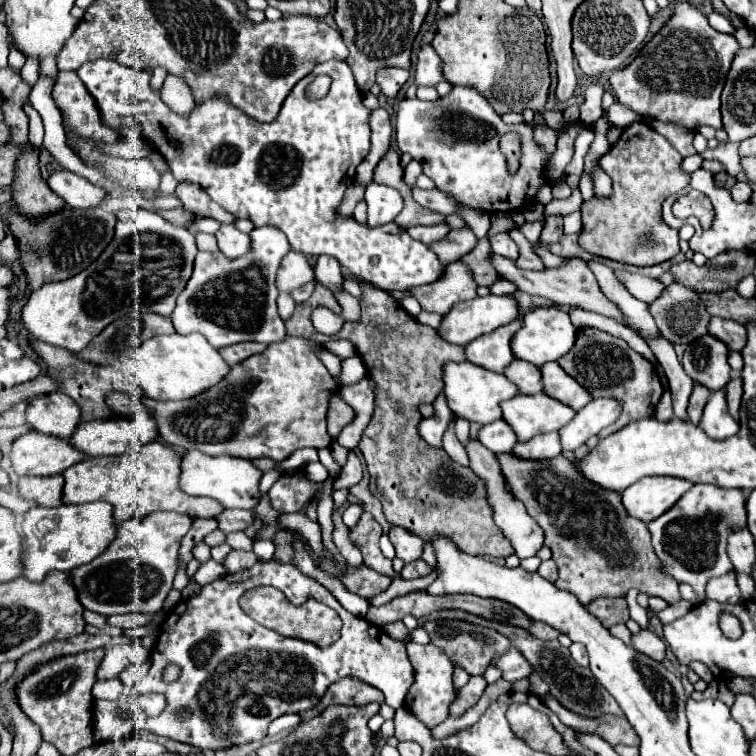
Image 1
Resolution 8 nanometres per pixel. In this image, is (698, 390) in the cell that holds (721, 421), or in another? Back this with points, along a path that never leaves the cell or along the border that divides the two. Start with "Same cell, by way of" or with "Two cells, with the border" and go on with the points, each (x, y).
Two cells, with the border (699, 425), (703, 414), (703, 409), (705, 408), (705, 405), (707, 404), (709, 397), (711, 396), (711, 391)

